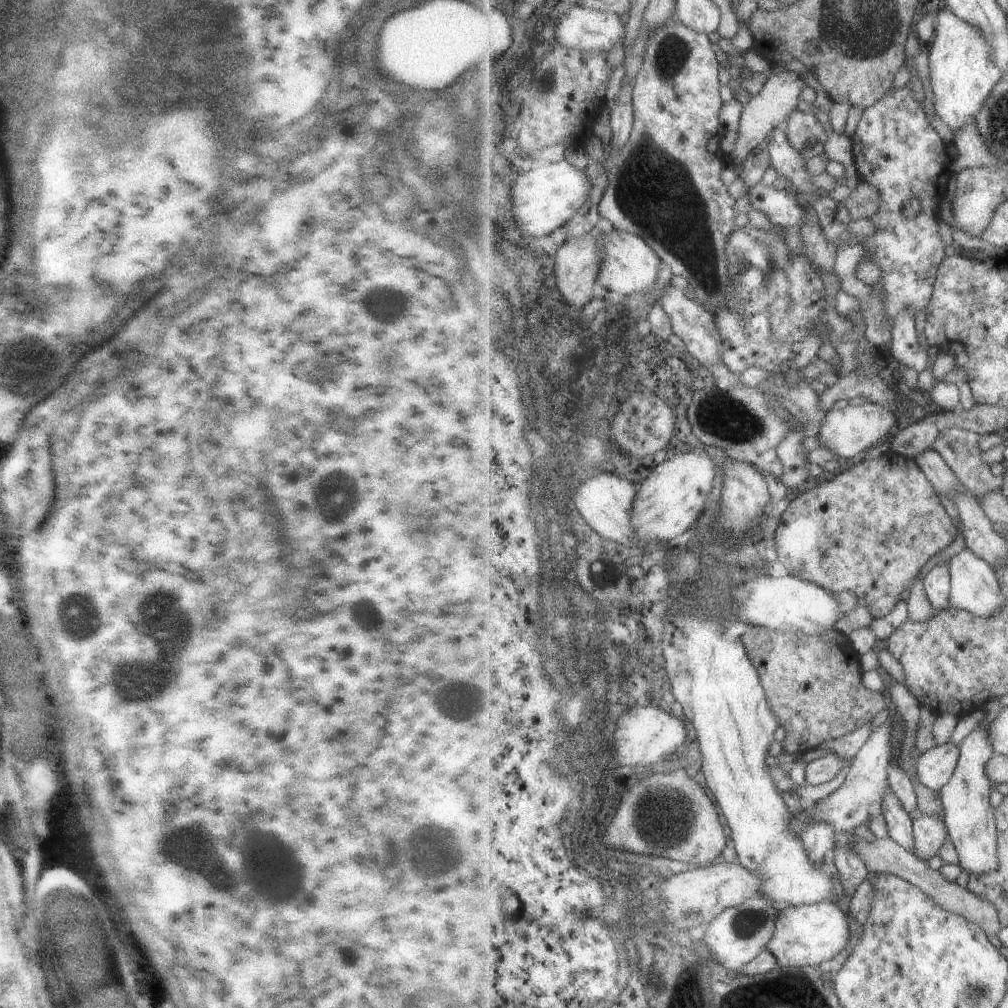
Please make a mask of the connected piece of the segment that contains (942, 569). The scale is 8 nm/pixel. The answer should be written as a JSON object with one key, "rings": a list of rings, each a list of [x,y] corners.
{"rings":[[[935,565],[924,578],[924,587],[933,608],[937,612],[950,606],[952,578],[949,566]]]}

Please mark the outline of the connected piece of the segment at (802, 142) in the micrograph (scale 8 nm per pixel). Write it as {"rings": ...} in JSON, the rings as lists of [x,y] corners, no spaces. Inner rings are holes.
{"rings":[[[795,109],[785,122],[786,136],[807,160],[824,152],[829,133],[812,112]]]}

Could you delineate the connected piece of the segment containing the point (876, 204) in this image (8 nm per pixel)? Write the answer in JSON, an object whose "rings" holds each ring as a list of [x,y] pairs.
{"rings":[[[860,180],[851,190],[843,204],[849,209],[852,219],[868,218],[871,220],[880,209],[880,192],[865,180]]]}

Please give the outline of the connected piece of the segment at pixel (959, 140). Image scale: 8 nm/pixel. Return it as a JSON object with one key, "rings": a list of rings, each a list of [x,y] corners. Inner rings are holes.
{"rings":[[[975,121],[962,126],[956,132],[954,142],[958,148],[958,156],[952,164],[955,174],[969,167],[1005,164],[988,149]]]}

